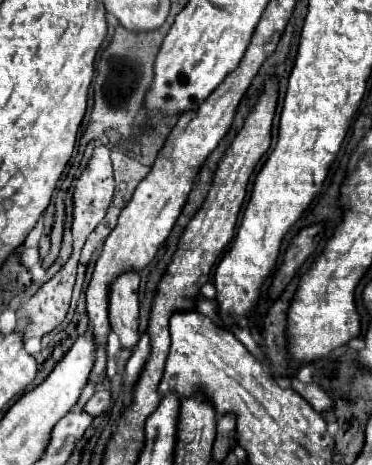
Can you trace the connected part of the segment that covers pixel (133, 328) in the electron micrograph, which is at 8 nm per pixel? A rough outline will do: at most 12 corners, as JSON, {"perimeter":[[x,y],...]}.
{"perimeter":[[139,273],[111,285],[109,323],[121,347],[139,343]]}

